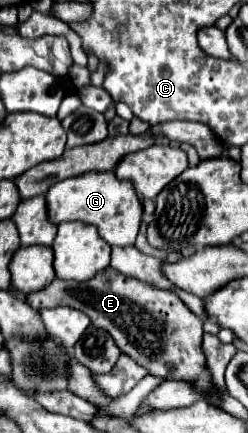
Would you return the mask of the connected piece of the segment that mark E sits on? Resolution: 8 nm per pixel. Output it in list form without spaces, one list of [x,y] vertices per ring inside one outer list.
[[[108,267],[106,271],[100,271],[82,283],[54,279],[48,287],[26,295],[26,303],[36,311],[58,305],[68,305],[84,311],[92,325],[106,329],[118,343],[120,351],[132,357],[150,375],[164,381],[186,381],[194,385],[194,389],[202,393],[210,405],[222,405],[202,351],[202,319],[196,317],[174,291],[158,289],[150,283],[126,277]]]

